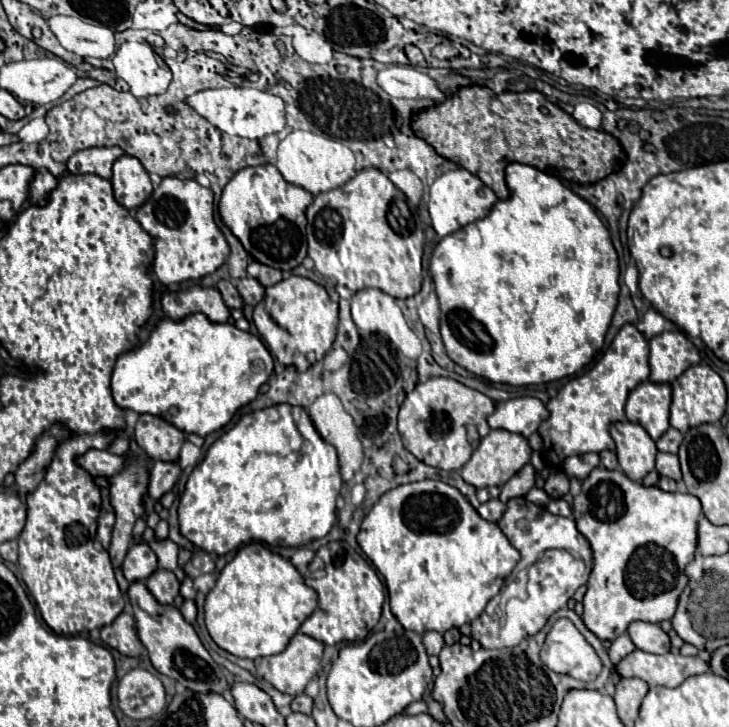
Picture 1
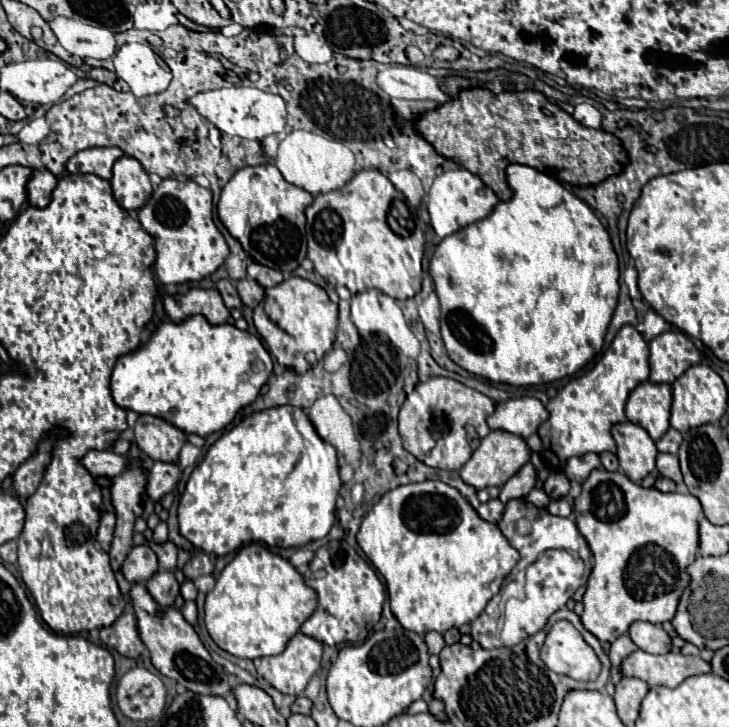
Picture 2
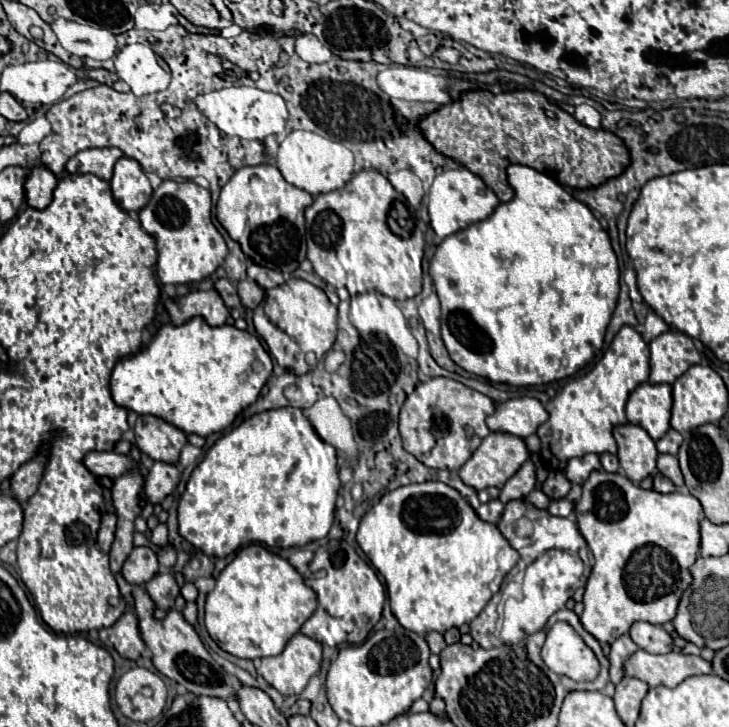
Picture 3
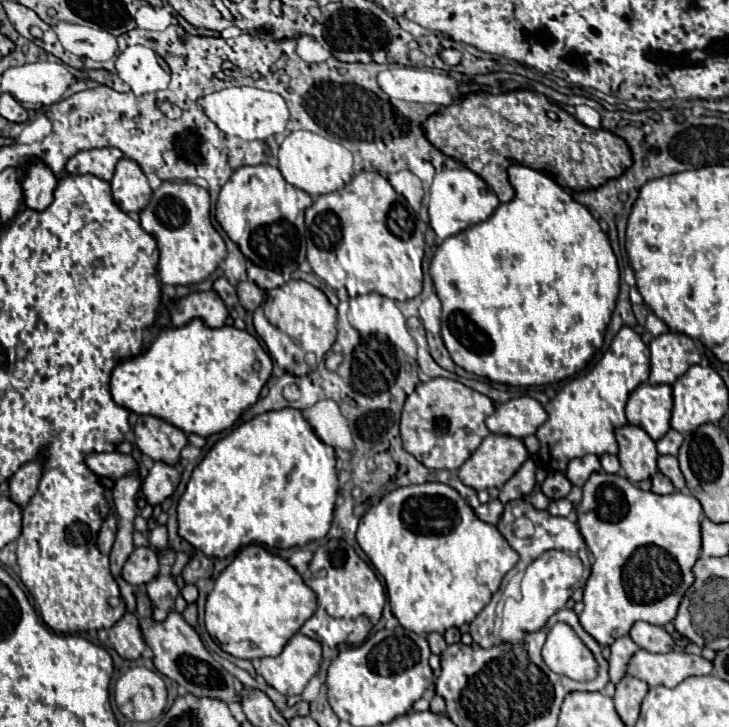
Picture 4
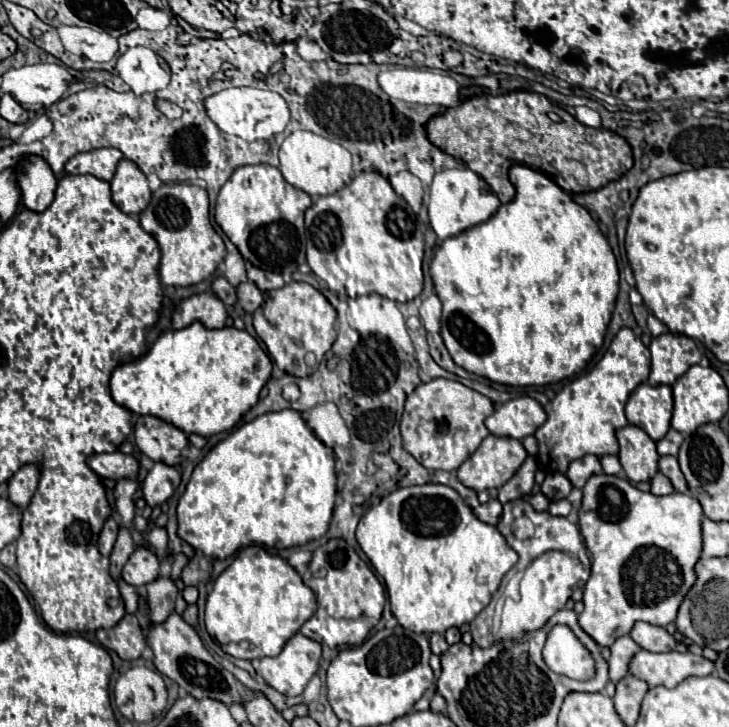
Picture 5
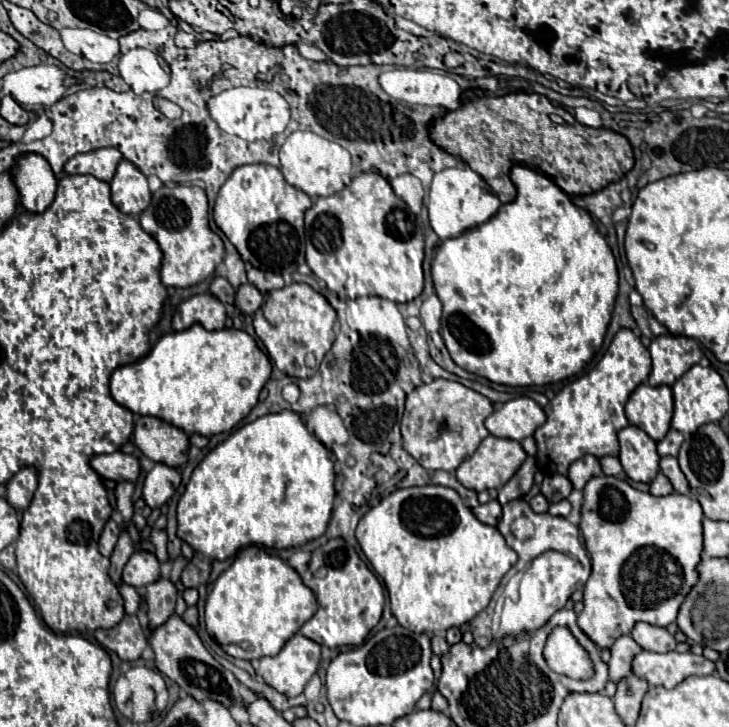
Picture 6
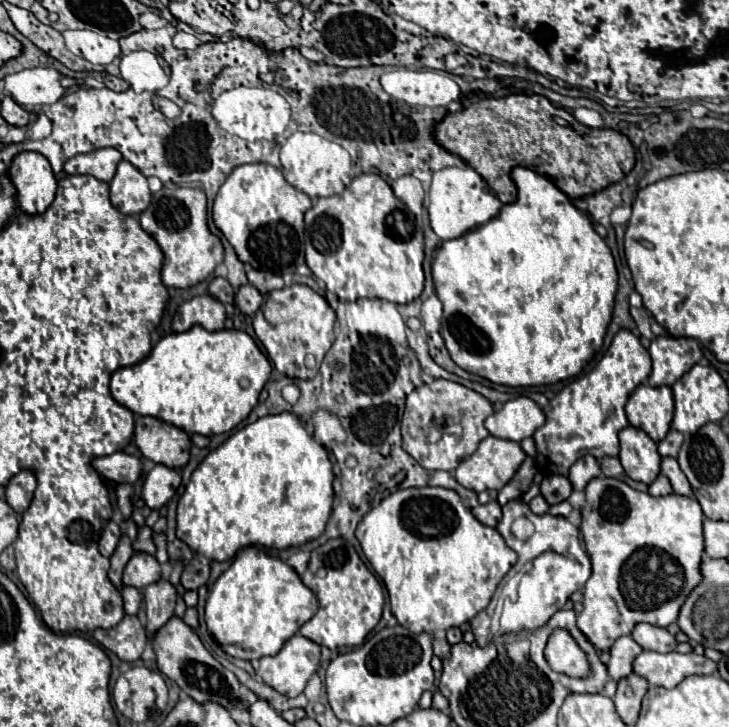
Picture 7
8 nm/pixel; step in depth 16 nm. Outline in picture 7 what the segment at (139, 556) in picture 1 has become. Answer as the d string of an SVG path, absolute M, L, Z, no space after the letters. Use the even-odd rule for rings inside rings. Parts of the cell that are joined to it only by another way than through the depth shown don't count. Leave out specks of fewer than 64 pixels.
M136 552L132 554L132 560L128 560L124 568L124 584L134 586L138 590L146 588L148 584L154 584L160 580L160 564L152 554Z

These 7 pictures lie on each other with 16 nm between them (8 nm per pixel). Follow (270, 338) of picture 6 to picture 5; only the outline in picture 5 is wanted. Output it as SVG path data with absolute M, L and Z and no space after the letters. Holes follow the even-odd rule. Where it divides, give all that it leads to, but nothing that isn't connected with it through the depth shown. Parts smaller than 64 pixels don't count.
M296 280L268 292L264 304L254 312L254 328L258 338L264 342L270 358L274 358L278 368L292 376L309 376L317 370L318 362L324 358L324 354L332 348L336 340L334 326L336 310L326 300L326 296L314 286ZM311 352L316 356L311 356Z

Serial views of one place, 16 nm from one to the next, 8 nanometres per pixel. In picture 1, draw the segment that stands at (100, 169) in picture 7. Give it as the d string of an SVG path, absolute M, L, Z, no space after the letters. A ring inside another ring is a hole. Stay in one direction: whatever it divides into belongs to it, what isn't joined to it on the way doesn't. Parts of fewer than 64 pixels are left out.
M102 146L102 148L86 148L78 150L68 160L68 170L72 174L98 174L102 178L112 176L112 162L120 158L124 150L120 146Z

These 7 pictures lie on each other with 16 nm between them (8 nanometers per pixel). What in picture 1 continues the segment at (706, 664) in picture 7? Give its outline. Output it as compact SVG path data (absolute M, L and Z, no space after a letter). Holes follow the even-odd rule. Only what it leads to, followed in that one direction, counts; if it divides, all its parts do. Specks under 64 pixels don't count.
M634 650L624 660L620 660L614 670L620 678L640 678L650 686L676 688L688 676L708 672L708 664L698 656L682 656L672 652L658 656Z

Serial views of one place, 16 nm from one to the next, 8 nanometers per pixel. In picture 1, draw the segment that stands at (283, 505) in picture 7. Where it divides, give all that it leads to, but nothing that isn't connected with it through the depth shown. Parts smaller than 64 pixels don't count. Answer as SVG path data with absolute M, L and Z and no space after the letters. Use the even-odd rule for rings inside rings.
M274 404L242 414L240 420L208 448L180 496L180 532L194 546L218 556L252 540L268 542L270 546L304 546L310 540L324 538L334 526L336 498L342 486L336 448L322 440L306 410L292 404Z

